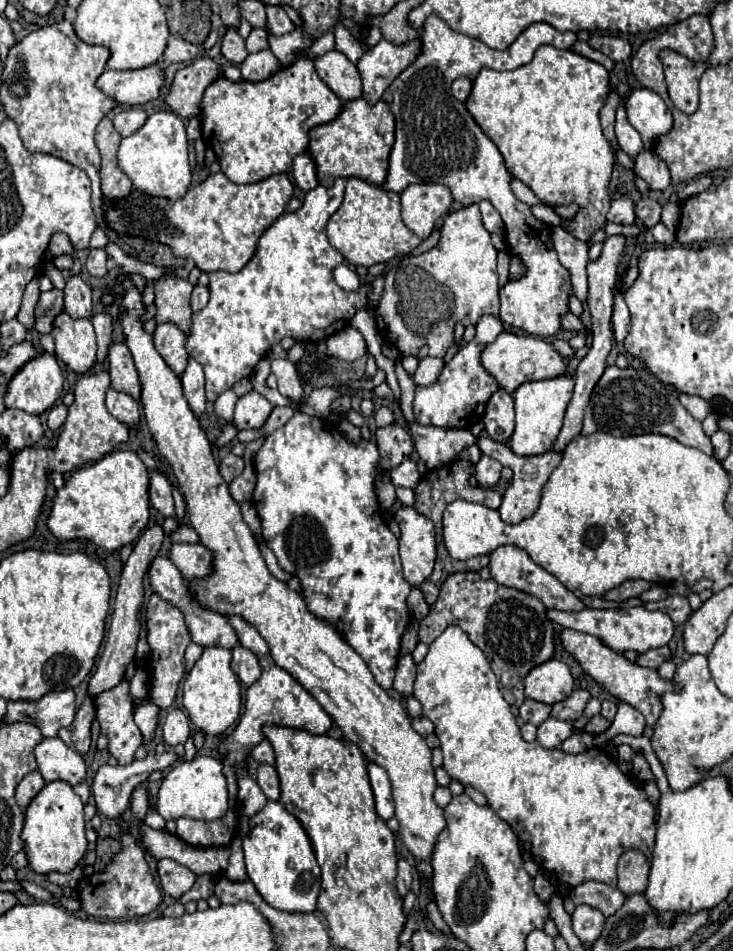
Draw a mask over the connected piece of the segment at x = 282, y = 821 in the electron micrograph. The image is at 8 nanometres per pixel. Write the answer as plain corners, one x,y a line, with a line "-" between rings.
268,802
250,818
254,828
244,840
244,858
248,878
254,882
260,896
274,908
284,912
316,912
320,892
320,866
316,862
310,838
300,820
290,814
280,802

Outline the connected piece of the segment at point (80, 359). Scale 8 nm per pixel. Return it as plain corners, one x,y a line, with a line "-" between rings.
66,312
58,314
52,328
56,356
76,374
86,374
96,364
96,334
88,318
74,320

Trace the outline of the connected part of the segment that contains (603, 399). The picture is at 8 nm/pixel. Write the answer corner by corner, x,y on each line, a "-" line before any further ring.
608,366
604,370
602,378
598,380
598,384
594,386
590,404
586,406
586,414
584,414
582,436
590,436
592,432
608,432
608,434
614,434
614,436
632,436
632,434
654,432
654,434
670,436
684,446
694,446
694,448
702,450
704,454
712,456
712,444
710,444
710,438
702,430
702,422
692,418
688,414
688,410
680,404
678,396
670,388
666,388
650,370
638,370
638,368
632,368
632,366
628,366
624,370
620,370
618,366

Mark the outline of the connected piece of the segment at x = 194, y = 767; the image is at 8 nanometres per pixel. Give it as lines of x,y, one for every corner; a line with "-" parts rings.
212,756
180,760
162,780
156,810
164,820
178,820
178,818
216,820
216,818
222,818
228,810
228,788
226,788
226,778
222,774
222,762

